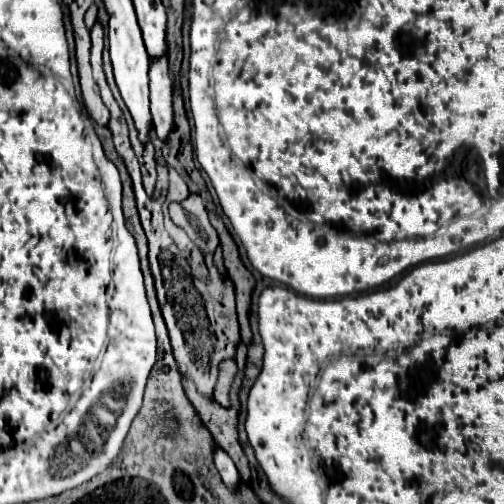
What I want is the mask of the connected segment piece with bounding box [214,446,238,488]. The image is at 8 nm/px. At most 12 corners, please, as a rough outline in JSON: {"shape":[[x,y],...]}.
{"shape":[[214,446],[214,464],[222,480],[236,488],[238,472],[230,456]]}

